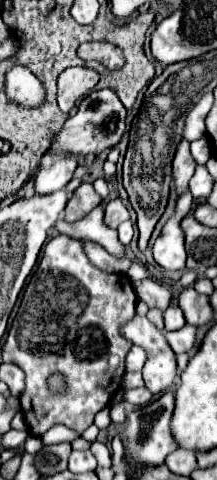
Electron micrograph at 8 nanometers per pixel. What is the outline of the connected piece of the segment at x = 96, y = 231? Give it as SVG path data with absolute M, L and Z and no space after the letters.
M96 206L86 218L74 222L74 224L68 224L64 220L58 220L58 224L54 224L54 228L60 232L60 234L66 234L66 236L72 236L76 240L92 240L92 242L98 242L102 248L106 248L106 252L110 252L112 256L116 258L124 258L124 244L120 244L118 236L116 236L116 230L114 228L108 228L104 224L104 206Z

